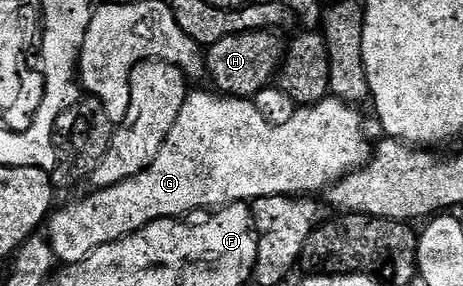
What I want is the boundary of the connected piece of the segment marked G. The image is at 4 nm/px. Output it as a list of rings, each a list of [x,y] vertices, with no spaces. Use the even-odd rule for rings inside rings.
[[[196,89],[189,90],[188,96],[186,97],[186,101],[182,105],[182,113],[178,113],[178,121],[174,121],[174,129],[170,129],[170,137],[166,137],[166,141],[162,145],[162,149],[158,149],[158,157],[154,157],[154,161],[151,165],[149,165],[142,173],[138,173],[133,179],[127,179],[126,181],[122,181],[118,185],[114,185],[113,187],[102,187],[96,190],[93,190],[91,193],[93,195],[88,195],[85,199],[76,199],[73,203],[68,203],[64,208],[59,211],[59,209],[53,210],[51,212],[50,218],[46,223],[46,238],[50,246],[52,246],[52,251],[55,253],[57,260],[61,264],[67,265],[70,263],[77,263],[78,261],[82,261],[86,256],[90,253],[94,253],[94,249],[98,249],[104,245],[110,245],[114,241],[118,241],[119,239],[124,239],[128,235],[133,235],[134,232],[142,230],[142,228],[148,224],[153,223],[154,221],[158,221],[159,219],[175,219],[177,217],[187,217],[193,213],[204,213],[209,209],[219,209],[222,207],[228,207],[232,203],[248,203],[249,201],[255,201],[257,199],[261,199],[262,197],[270,197],[271,195],[291,195],[293,197],[304,197],[309,193],[316,193],[312,191],[320,191],[320,193],[327,192],[328,188],[332,186],[332,184],[336,183],[340,179],[345,179],[348,174],[352,171],[357,171],[359,167],[365,167],[368,163],[368,160],[372,157],[372,152],[374,150],[373,144],[370,142],[367,143],[364,140],[364,123],[360,120],[360,115],[355,106],[351,103],[344,103],[341,99],[333,99],[331,97],[323,99],[321,103],[315,103],[312,107],[300,107],[294,113],[294,117],[291,121],[286,121],[286,125],[278,125],[275,127],[274,125],[270,125],[264,117],[262,117],[262,113],[258,113],[258,109],[256,108],[255,102],[252,99],[237,99],[231,95],[225,95],[223,93],[213,93],[211,90],[208,91],[196,91]]]

